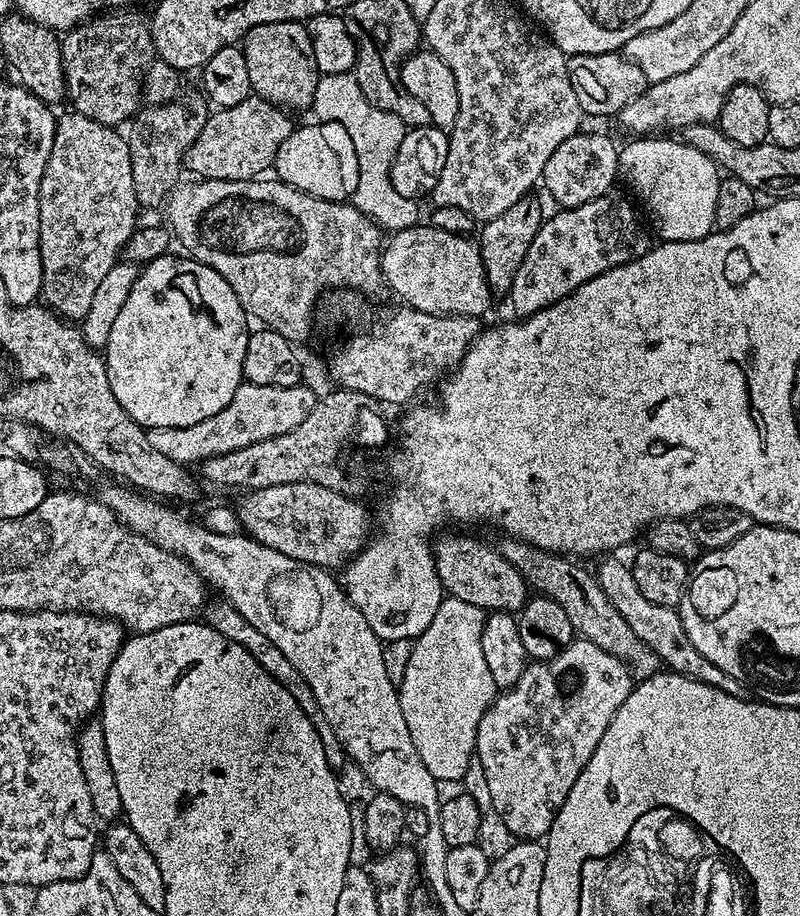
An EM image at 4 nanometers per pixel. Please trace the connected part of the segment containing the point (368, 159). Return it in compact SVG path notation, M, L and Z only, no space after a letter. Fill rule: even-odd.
M352 72L321 75L310 112L311 115L316 115L313 117L317 121L346 126L354 142L360 173L356 192L350 200L356 205L357 210L366 213L381 229L389 233L417 227L419 220L416 219L420 216L419 210L416 209L417 201L402 198L402 194L398 194L398 190L394 190L392 185L392 163L398 154L398 146L402 146L402 138L406 131L402 118L394 118L394 114L371 104Z

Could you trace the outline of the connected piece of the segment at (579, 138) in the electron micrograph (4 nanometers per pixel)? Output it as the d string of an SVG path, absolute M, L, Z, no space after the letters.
M581 130L575 136L566 138L550 162L546 162L542 177L542 188L560 203L561 209L577 208L599 196L607 196L613 191L612 183L618 180L620 154L618 144L600 132Z

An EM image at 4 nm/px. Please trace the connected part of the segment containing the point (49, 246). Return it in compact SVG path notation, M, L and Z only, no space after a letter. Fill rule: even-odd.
M68 110L65 116L60 114L56 117L54 150L50 150L50 158L46 162L44 177L40 183L40 249L42 250L42 278L44 279L42 296L43 299L48 299L45 300L47 307L69 322L84 321L86 314L90 310L90 301L93 300L94 293L98 291L98 285L102 282L102 278L106 278L106 273L121 259L122 250L127 246L128 239L138 227L138 221L136 221L138 205L136 202L134 174L130 170L130 150L128 149L127 139L121 133L119 136L116 132L119 131L115 127L94 122L75 110Z

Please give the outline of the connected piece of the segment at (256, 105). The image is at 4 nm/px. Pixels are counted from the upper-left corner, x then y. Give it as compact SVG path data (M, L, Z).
M261 96L246 97L238 106L213 111L202 134L194 138L184 155L183 167L200 180L254 180L265 175L273 167L278 146L290 138L294 127L289 113Z

